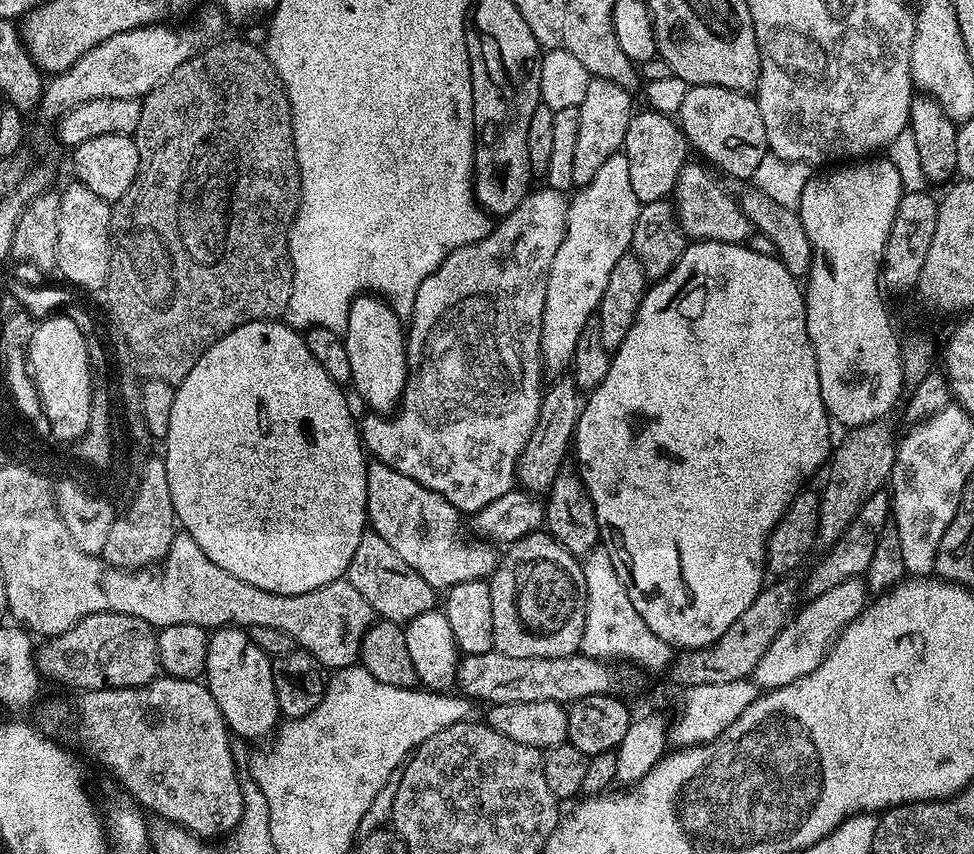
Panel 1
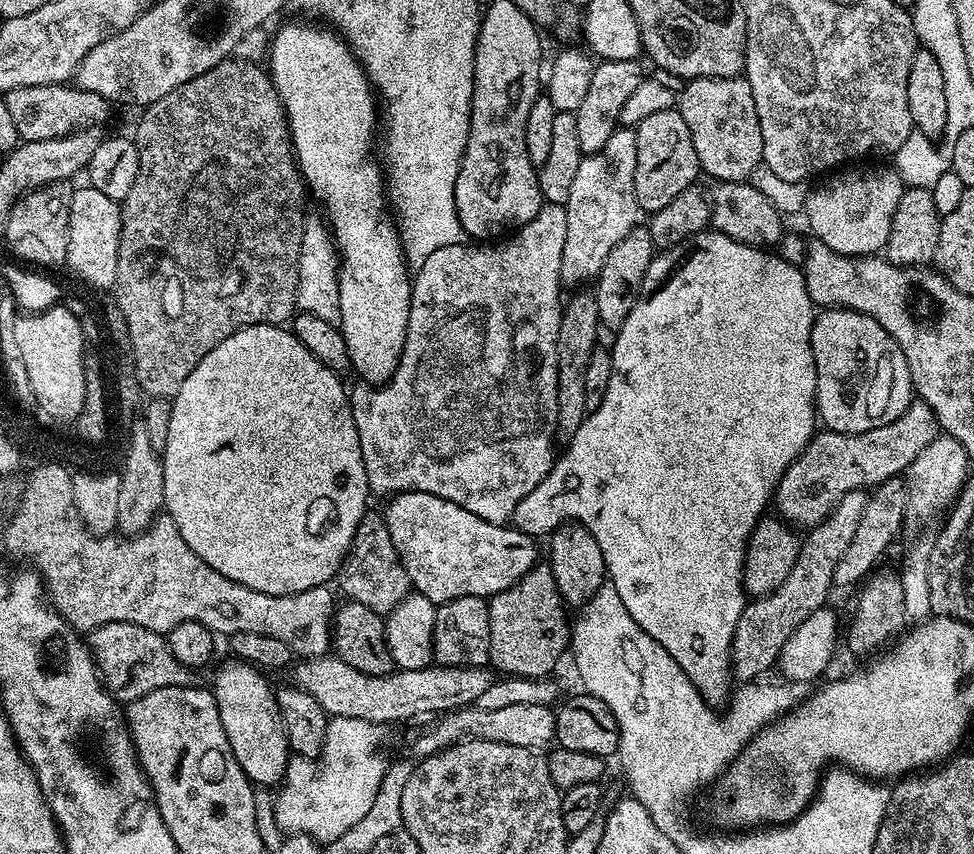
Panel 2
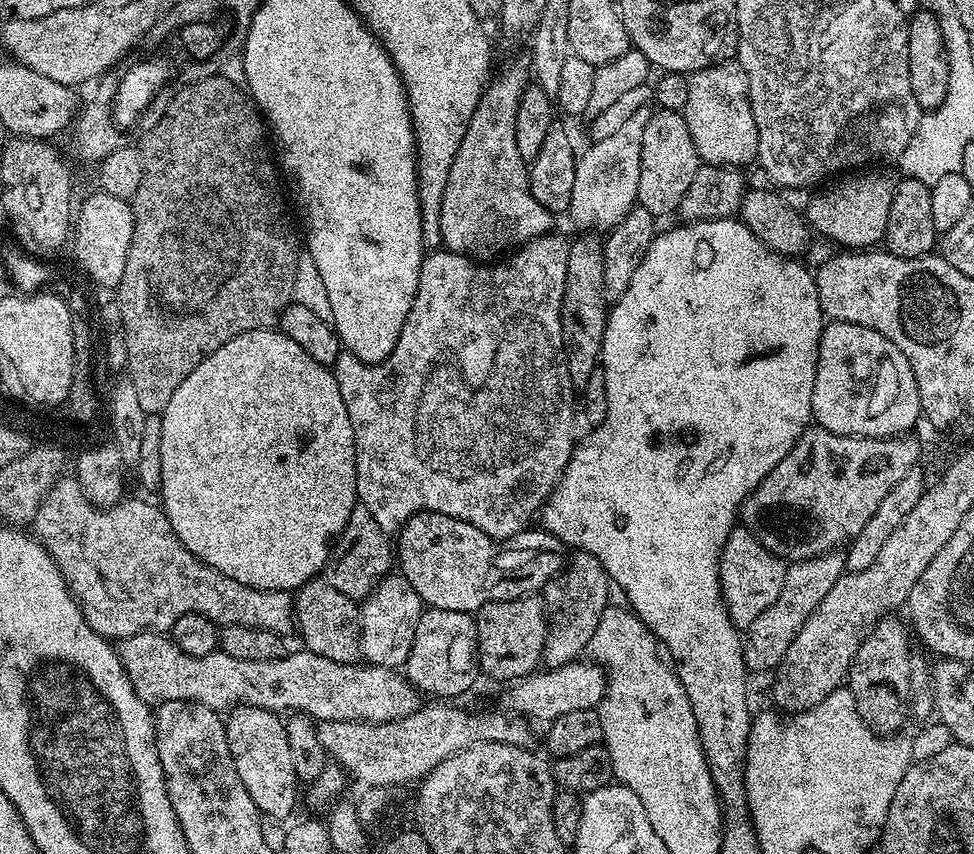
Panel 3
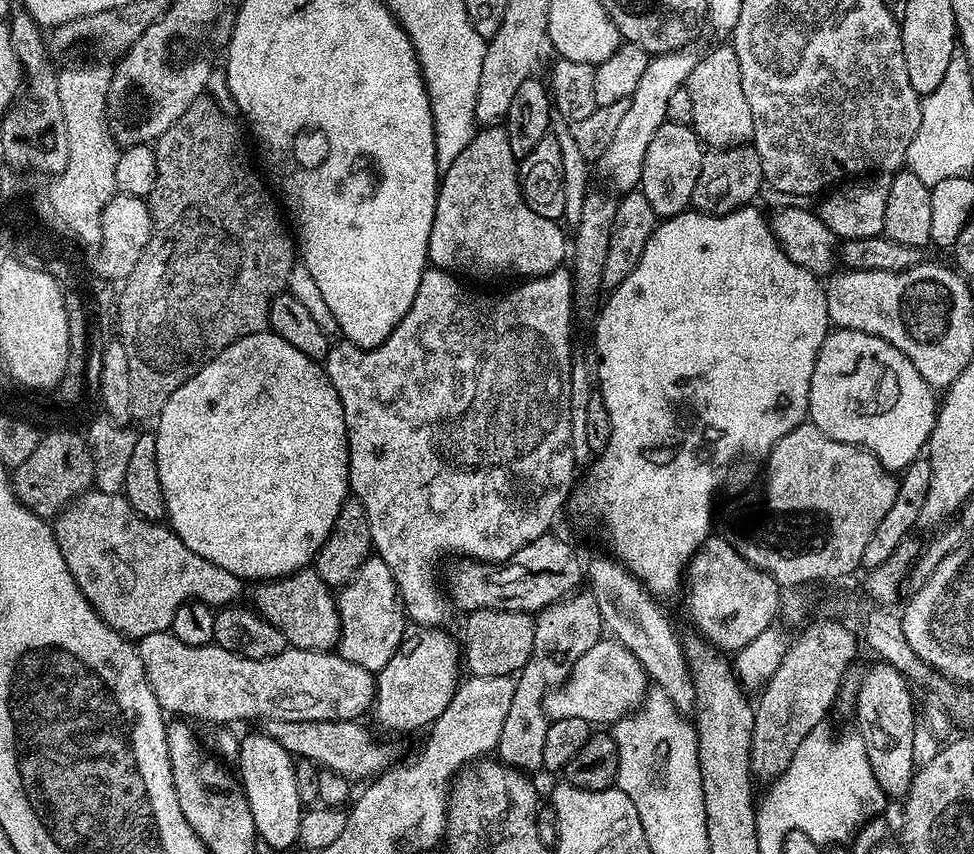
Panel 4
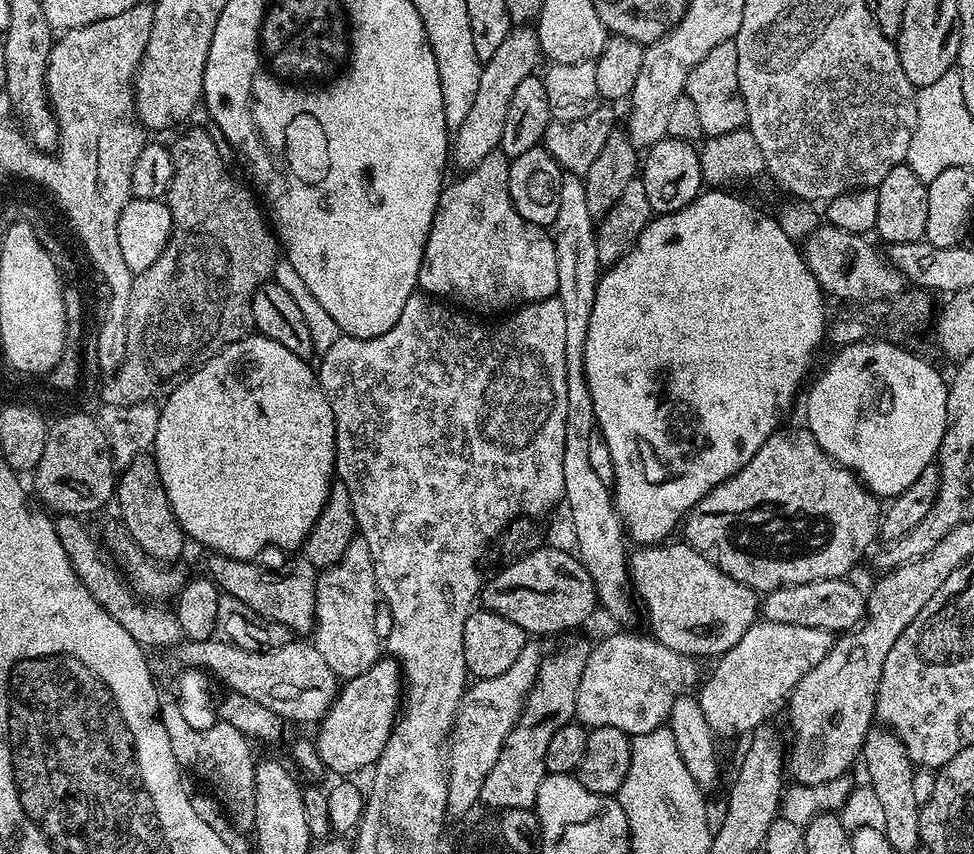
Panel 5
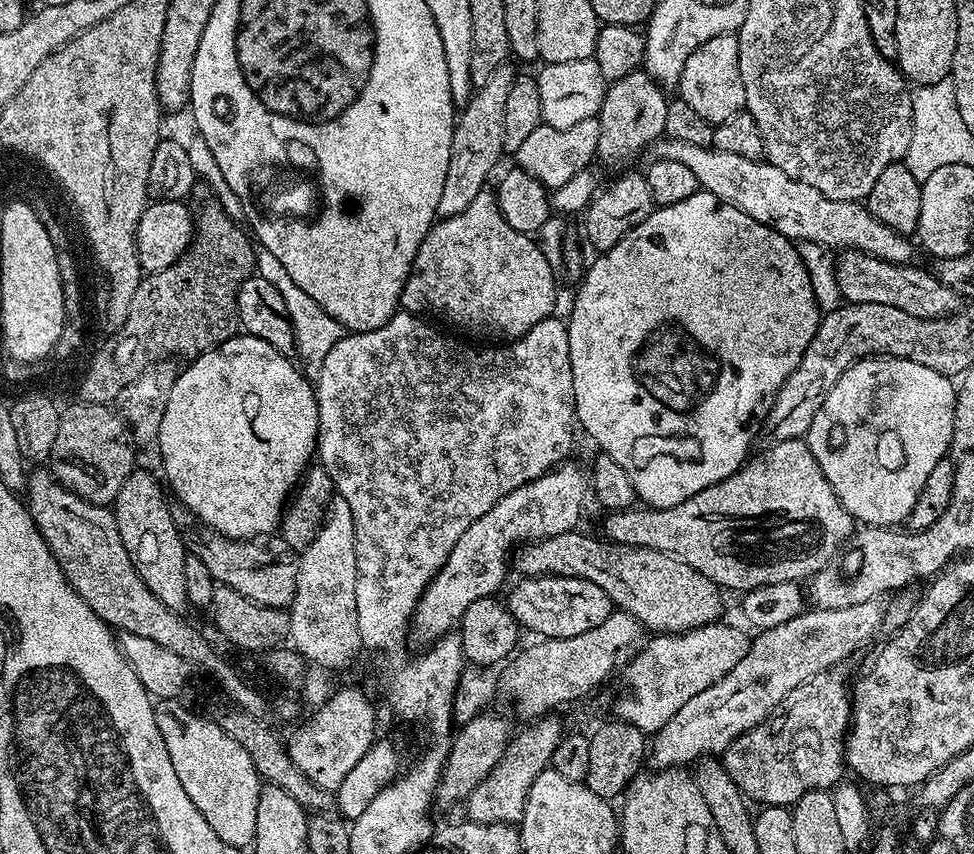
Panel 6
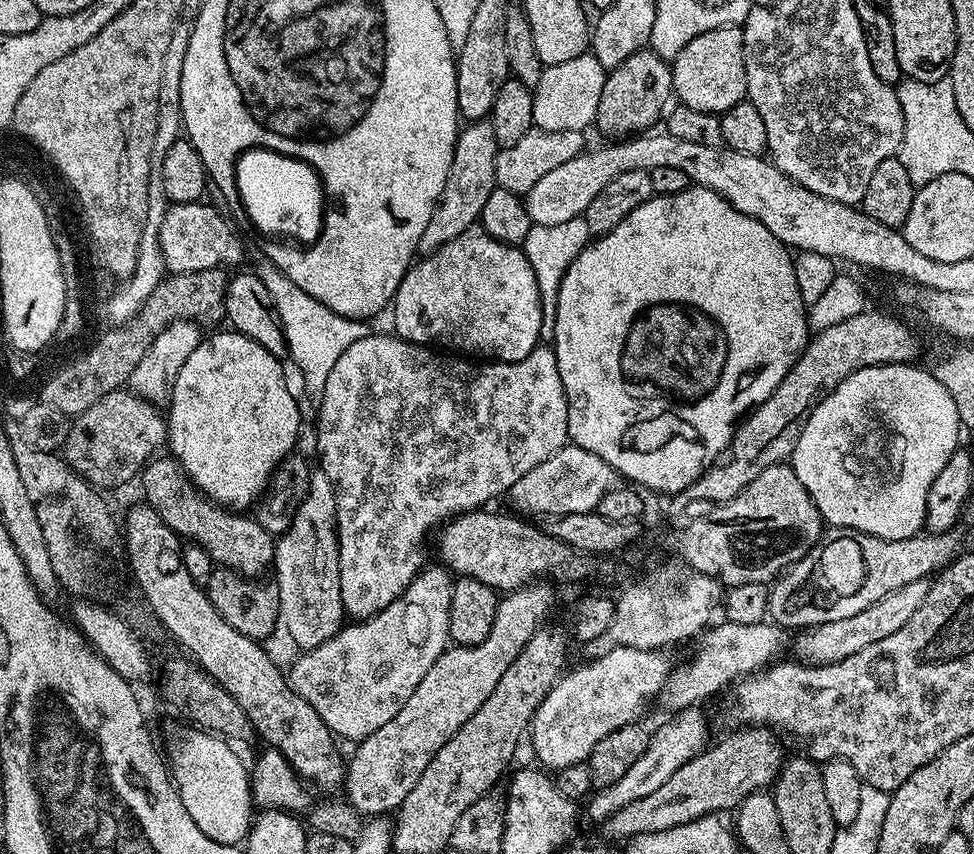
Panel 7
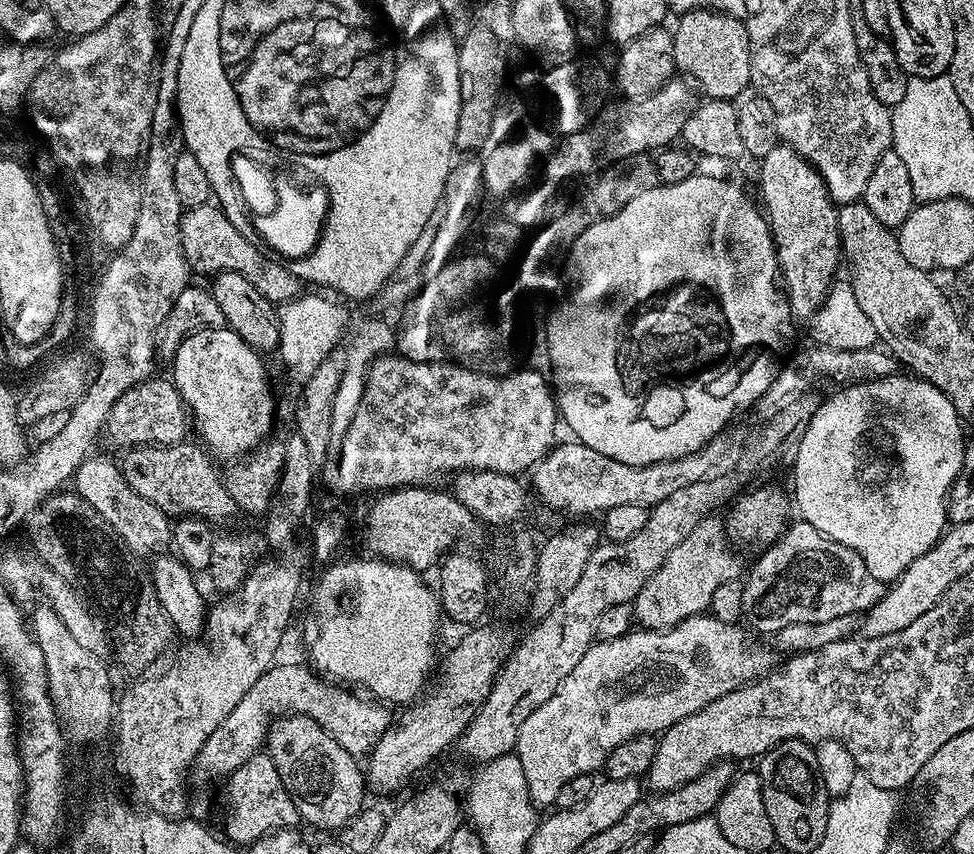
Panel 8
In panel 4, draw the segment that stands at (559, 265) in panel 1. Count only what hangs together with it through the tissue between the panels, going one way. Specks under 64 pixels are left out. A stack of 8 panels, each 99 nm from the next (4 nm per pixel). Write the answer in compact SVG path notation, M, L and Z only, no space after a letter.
M685 46L676 52L661 52L649 59L646 74L642 74L634 94L627 99L628 105L622 123L614 129L614 138L610 138L610 146L606 146L598 161L601 178L606 183L613 184L608 186L617 193L623 194L639 189L646 146L650 146L650 138L658 134L658 126L666 123L668 119L666 106L670 106L670 97L674 94L674 90L685 87L690 78L690 70L694 70L700 57L699 51L695 52L691 46Z

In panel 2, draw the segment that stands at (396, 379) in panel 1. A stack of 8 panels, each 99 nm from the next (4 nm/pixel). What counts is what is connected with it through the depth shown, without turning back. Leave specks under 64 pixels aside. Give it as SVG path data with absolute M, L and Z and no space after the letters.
M315 23L288 24L276 32L272 40L272 49L268 52L267 71L272 78L272 85L278 90L280 101L284 104L284 111L288 114L288 134L292 142L292 151L296 154L296 165L300 168L300 175L304 177L304 183L310 189L310 196L320 200L322 207L328 211L327 223L330 225L332 239L338 253L338 298L340 299L340 319L338 327L346 338L346 350L350 354L352 363L351 371L357 372L359 379L365 384L373 386L384 384L391 380L398 362L402 358L402 350L406 342L406 326L410 318L410 300L412 299L412 280L410 279L410 268L404 259L404 247L400 244L398 229L390 219L389 209L386 207L386 176L382 171L381 161L372 153L372 139L378 136L378 100L374 95L374 89L364 75L364 67L357 60L352 49L344 43L343 39L335 31L327 27L315 28Z

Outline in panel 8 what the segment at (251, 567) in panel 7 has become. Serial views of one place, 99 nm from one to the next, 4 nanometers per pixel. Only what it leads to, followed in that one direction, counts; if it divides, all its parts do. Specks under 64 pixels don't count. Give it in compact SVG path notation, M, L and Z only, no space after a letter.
M199 443L171 444L170 446L132 446L127 449L122 463L126 482L146 502L154 502L169 518L197 516L212 526L218 526L223 520L232 520L238 516L234 498L226 490L221 473L216 473L217 465L210 459L209 453Z

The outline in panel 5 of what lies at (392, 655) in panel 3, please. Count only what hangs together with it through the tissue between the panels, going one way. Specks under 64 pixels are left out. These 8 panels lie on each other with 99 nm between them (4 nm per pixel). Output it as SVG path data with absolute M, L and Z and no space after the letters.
M358 534L346 546L344 557L316 577L316 626L310 633L310 643L341 681L365 674L382 656L382 632L376 629L376 600L378 604L370 546Z

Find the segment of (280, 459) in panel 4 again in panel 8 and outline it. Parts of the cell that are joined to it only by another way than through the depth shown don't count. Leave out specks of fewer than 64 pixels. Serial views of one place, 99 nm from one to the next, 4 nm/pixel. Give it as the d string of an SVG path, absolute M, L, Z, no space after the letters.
M225 326L190 334L170 361L170 379L184 399L194 432L201 436L203 447L217 461L239 461L271 437L268 435L276 420L276 400L272 397L272 384L268 381L264 360L261 353L246 346L234 330Z

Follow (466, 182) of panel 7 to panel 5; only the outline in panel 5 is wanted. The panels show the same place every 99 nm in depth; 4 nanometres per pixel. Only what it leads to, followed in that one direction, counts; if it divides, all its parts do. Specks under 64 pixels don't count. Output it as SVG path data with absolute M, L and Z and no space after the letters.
M516 26L508 33L506 42L498 46L494 58L483 61L482 78L478 78L478 90L474 103L470 105L470 114L462 118L462 126L454 130L454 143L450 156L460 170L473 168L486 154L497 151L500 147L502 129L506 127L506 114L510 111L510 97L514 89L522 83L522 78L537 71L536 63L541 63L540 43L536 37L535 27Z

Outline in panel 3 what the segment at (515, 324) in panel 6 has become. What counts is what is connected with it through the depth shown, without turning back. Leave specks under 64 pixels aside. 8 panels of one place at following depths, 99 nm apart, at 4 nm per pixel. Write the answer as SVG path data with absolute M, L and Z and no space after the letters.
M508 64L498 72L489 79L466 126L466 134L462 134L458 154L454 154L454 162L450 166L450 178L446 178L440 211L440 239L443 247L449 252L470 256L477 262L488 262L501 254L511 253L520 245L545 236L554 228L553 213L548 212L546 206L542 206L542 202L534 198L534 194L530 194L528 164L522 154L518 154L518 137L514 134L514 122L518 122L518 106L522 102L524 89L530 83L529 69L525 65L523 68L520 64Z

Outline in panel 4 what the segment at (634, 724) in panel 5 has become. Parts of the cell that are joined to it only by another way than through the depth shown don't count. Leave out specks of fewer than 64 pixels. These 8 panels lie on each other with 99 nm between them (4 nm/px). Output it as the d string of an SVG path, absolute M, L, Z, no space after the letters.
M602 638L578 658L566 682L548 692L543 699L544 713L551 721L581 718L593 726L606 726L639 708L649 688L648 672L642 662L618 641Z

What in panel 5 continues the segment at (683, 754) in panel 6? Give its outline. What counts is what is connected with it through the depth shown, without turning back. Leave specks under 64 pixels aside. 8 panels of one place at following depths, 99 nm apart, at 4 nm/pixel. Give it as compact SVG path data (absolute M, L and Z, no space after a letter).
M763 618L757 619L754 624L746 630L746 634L739 639L738 644L734 645L733 648L720 656L715 661L716 669L708 676L708 681L704 685L699 685L700 692L698 691L698 699L702 708L702 714L706 718L708 725L712 727L713 733L720 734L725 732L726 735L732 736L735 732L745 732L745 734L751 734L756 731L757 728L761 727L765 723L764 718L767 716L768 711L771 710L772 706L776 703L783 701L785 697L791 693L792 687L804 677L810 670L814 670L814 666L818 666L818 662L822 662L822 658L826 658L826 654L832 648L834 643L833 633L827 632L826 630L818 630L817 628L811 628L810 626L786 626L782 622L770 622Z

